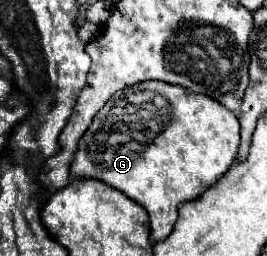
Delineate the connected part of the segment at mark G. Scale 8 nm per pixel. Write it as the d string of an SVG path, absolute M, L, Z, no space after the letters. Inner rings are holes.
M144 81L118 91L94 117L90 129L82 135L76 159L72 163L72 175L94 177L140 203L150 215L152 239L166 239L176 223L178 205L192 201L212 187L236 161L240 147L240 123L232 111L210 99L208 95L188 93L184 87Z

